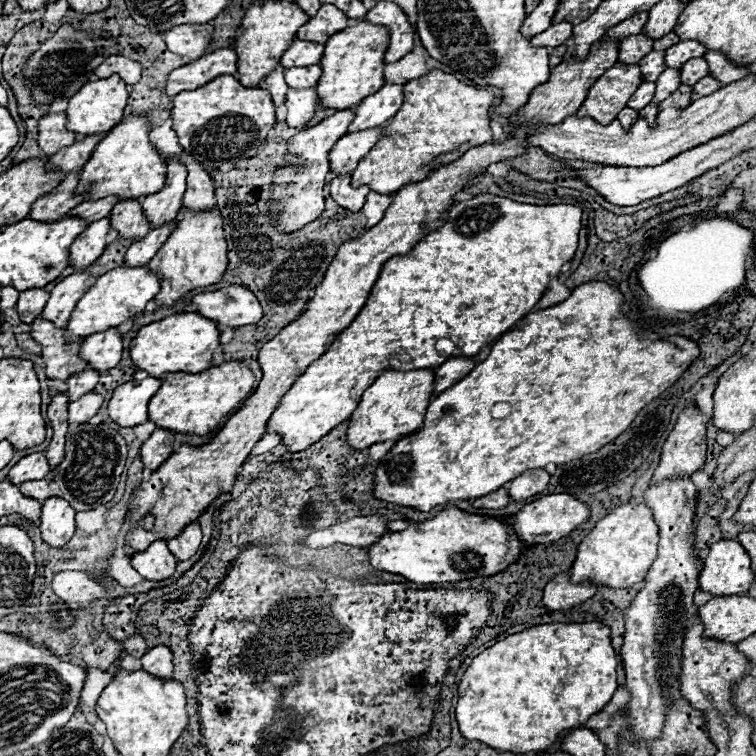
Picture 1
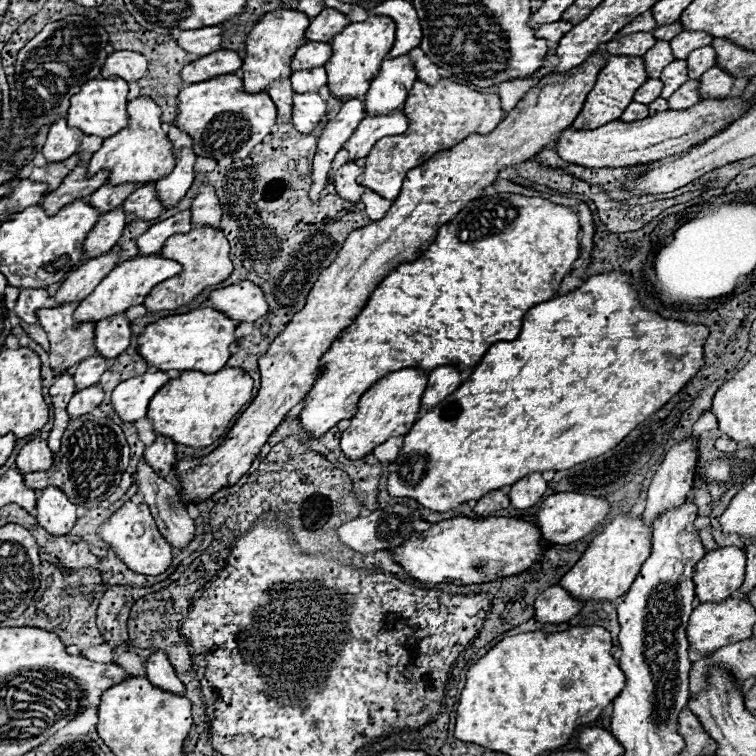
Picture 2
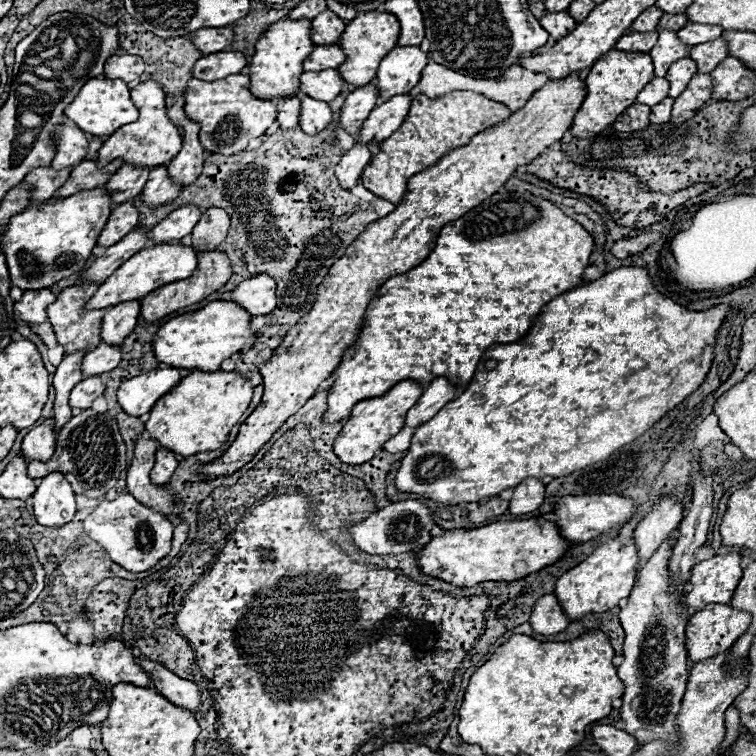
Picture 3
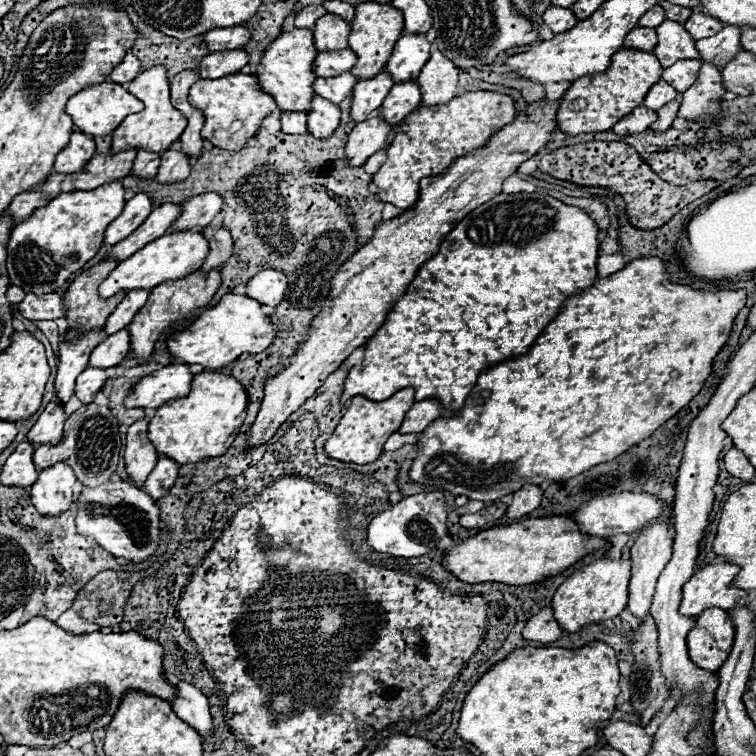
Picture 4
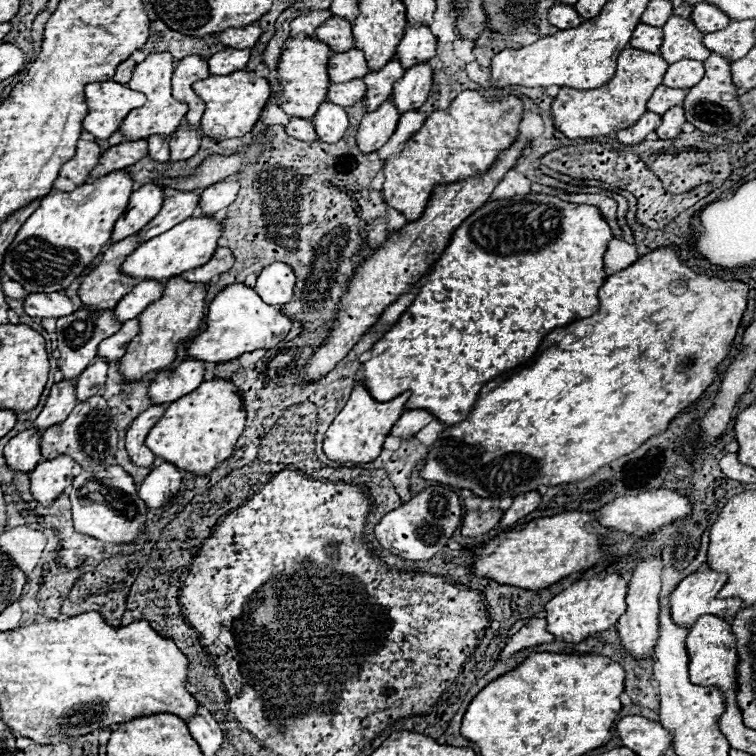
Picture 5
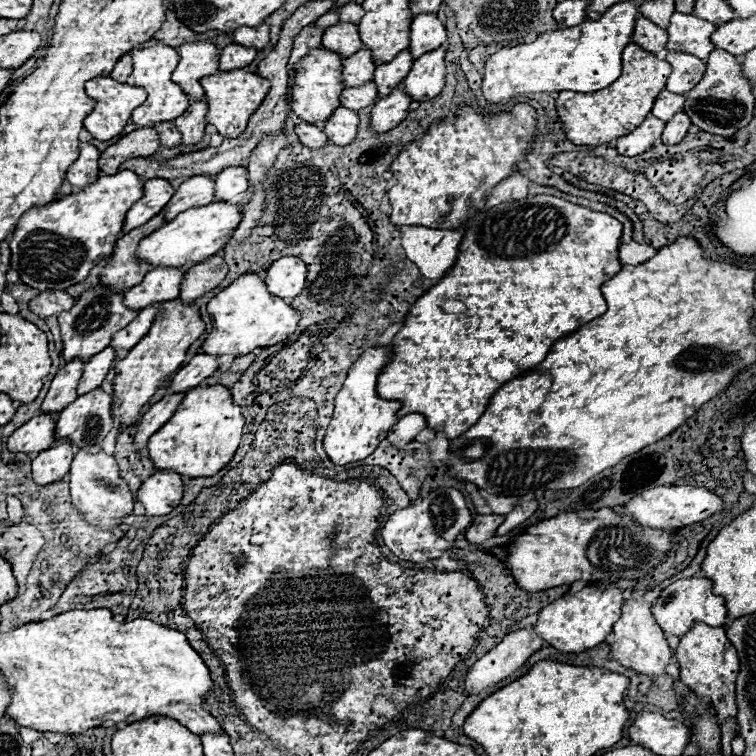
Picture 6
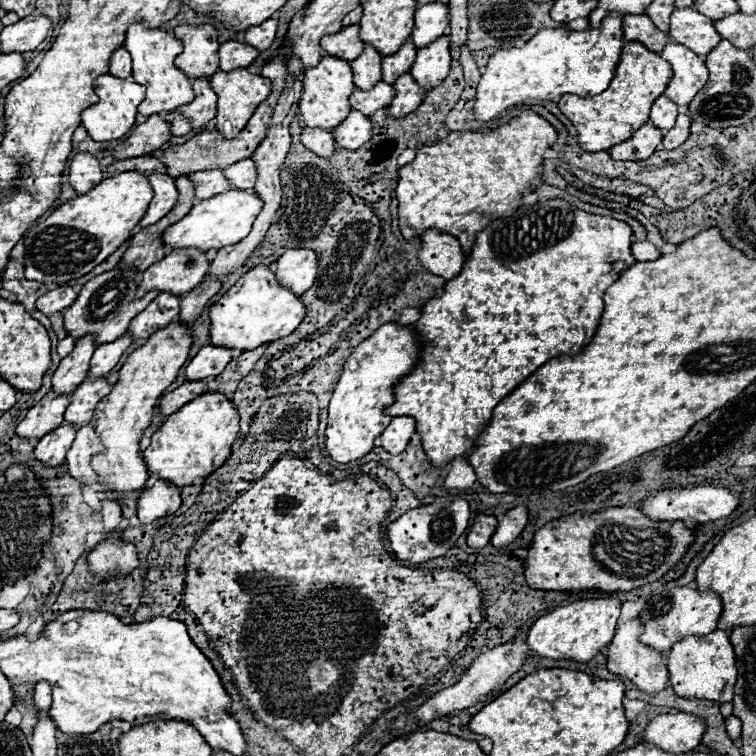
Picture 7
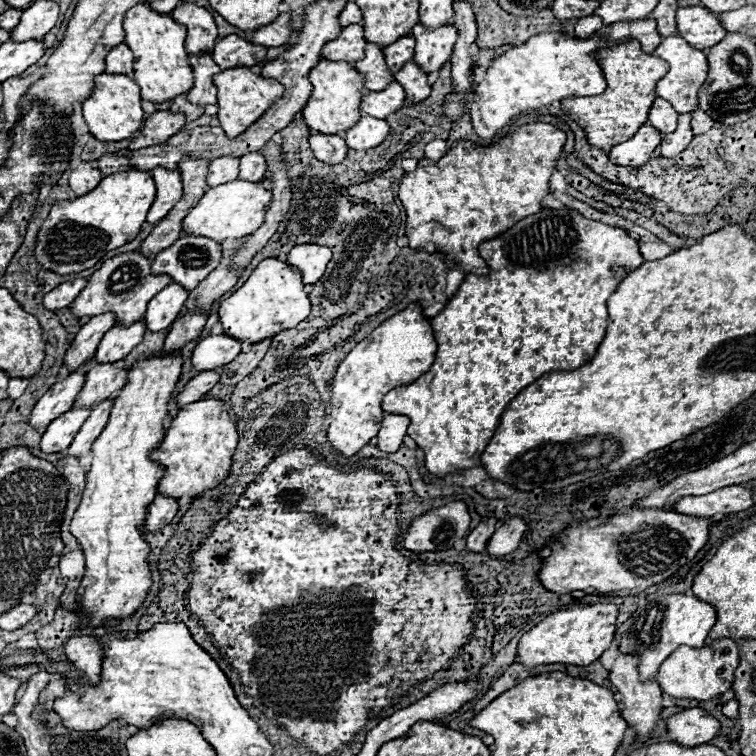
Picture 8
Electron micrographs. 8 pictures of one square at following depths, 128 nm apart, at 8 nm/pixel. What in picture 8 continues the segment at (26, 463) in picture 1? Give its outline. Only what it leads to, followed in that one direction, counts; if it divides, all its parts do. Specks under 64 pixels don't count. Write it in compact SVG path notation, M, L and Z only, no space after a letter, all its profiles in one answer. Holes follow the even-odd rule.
M100 314L90 318L80 332L76 334L72 346L68 348L66 356L64 356L64 366L68 372L78 370L82 364L86 364L88 360L94 358L96 348L102 340L102 336L114 326L114 316L112 314Z

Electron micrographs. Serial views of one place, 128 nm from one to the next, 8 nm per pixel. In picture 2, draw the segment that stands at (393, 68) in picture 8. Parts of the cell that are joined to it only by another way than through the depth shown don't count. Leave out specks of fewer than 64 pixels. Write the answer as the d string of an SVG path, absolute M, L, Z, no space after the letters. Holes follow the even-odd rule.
M352 98L342 104L338 116L330 120L318 138L318 150L312 164L312 188L308 192L308 198L312 204L320 200L320 192L326 186L326 178L330 172L330 164L336 156L336 152L342 148L342 144L352 136L354 128L364 120L364 104L358 98Z

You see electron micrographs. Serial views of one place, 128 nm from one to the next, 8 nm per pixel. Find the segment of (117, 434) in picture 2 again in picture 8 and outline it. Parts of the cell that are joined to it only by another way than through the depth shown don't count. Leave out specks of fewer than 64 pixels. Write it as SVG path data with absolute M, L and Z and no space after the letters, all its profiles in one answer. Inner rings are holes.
M96 364L86 372L82 390L76 396L72 410L96 406L114 396L126 382L126 368L120 364Z

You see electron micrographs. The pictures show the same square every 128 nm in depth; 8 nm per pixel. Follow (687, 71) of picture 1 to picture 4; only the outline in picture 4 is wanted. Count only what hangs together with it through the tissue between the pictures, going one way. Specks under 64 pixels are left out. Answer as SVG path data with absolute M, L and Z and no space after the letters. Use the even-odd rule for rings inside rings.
M726 26L718 36L698 40L696 48L700 52L700 60L716 66L728 64L740 52L740 30L742 28L738 26Z

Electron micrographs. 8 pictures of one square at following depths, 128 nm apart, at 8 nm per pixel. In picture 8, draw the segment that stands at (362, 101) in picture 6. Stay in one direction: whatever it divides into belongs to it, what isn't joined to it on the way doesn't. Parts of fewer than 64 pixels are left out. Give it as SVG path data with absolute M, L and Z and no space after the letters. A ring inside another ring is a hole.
M390 82L380 92L366 92L360 100L362 114L374 116L374 118L386 118L388 114L396 112L404 106L404 88L398 82Z

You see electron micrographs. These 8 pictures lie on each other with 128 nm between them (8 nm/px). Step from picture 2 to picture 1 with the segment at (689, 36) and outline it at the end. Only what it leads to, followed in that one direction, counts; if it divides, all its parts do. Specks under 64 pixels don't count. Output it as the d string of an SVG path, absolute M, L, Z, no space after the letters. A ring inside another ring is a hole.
M688 40L688 42L678 42L674 44L672 48L668 48L664 54L664 62L666 62L666 68L680 68L682 64L686 64L686 60L692 60L692 58L700 58L704 56L704 46L694 42L694 40Z

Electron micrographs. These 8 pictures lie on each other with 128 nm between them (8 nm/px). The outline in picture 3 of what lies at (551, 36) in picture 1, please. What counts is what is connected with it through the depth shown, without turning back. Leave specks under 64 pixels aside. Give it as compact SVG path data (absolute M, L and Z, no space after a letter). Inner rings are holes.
M558 12L558 14L544 14L540 18L542 28L554 38L560 40L562 36L566 36L566 32L572 32L576 22L572 16L568 16L568 12Z

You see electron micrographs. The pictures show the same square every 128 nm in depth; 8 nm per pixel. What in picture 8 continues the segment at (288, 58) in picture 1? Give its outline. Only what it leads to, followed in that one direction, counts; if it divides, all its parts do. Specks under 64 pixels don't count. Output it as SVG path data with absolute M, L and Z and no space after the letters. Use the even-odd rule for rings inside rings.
M368 42L366 44L366 56L364 56L364 60L358 60L354 66L362 74L364 86L368 90L382 90L384 86L388 86L390 82L394 82L394 76L386 68L382 48L378 48L376 44Z

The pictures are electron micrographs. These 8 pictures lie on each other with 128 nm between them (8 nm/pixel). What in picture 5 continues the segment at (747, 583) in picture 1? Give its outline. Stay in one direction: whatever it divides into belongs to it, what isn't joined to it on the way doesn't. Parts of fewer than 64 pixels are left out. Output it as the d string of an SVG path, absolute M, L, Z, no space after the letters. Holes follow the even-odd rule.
M706 570L686 576L670 596L672 620L682 626L692 626L696 618L704 614L736 614L742 608L742 600L724 598L718 600L718 592L728 582L728 574Z

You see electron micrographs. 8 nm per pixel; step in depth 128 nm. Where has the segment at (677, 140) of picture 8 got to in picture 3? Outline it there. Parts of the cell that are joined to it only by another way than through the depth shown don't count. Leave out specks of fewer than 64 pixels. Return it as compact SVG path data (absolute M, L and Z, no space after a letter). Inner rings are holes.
M666 98L666 100L662 100L660 104L656 104L654 108L652 108L652 112L650 112L650 122L670 122L670 110L672 110L672 104L674 104L674 100L670 100L670 98Z

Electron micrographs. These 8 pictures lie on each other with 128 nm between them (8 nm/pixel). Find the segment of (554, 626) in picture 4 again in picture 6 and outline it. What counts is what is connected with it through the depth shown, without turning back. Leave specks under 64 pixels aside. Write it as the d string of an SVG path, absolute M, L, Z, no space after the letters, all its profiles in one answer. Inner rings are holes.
M534 626L510 632L494 650L482 656L466 676L466 692L478 694L486 686L504 680L524 666L524 662L544 646Z

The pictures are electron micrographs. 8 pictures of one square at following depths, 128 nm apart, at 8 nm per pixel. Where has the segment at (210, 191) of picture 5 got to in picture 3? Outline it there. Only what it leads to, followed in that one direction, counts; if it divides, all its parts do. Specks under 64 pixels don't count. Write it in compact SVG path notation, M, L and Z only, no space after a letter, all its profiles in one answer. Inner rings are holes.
M182 206L168 214L162 222L158 222L150 232L148 240L152 244L164 244L170 240L182 240L186 234L192 232L194 224L200 220L202 208L200 206Z

